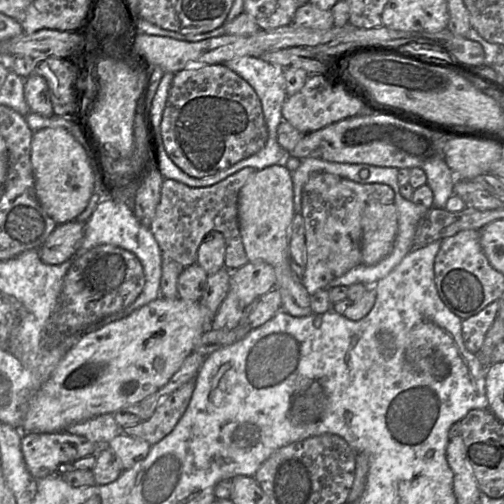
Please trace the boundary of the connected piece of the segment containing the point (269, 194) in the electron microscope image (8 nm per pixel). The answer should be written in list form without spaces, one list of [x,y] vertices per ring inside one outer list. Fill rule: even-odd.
[[[275,164],[256,170],[241,188],[238,196],[240,235],[248,261],[263,261],[275,271],[275,288],[282,300],[282,310],[295,317],[312,314],[310,295],[301,279],[291,270],[288,259],[290,228],[294,215],[292,172]]]

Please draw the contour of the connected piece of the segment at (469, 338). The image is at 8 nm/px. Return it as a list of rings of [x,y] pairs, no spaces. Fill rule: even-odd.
[[[494,301],[479,313],[462,320],[463,342],[468,351],[477,354],[485,336],[498,315],[499,302]]]

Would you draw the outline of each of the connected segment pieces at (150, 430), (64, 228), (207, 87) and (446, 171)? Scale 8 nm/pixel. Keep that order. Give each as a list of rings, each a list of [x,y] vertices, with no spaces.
[[[196,378],[170,393],[158,405],[152,416],[136,425],[122,428],[125,435],[145,440],[151,446],[173,431],[185,413],[196,385]]]
[[[69,221],[58,225],[38,249],[40,259],[52,265],[59,265],[72,258],[84,236],[84,223]]]
[[[224,64],[188,66],[174,74],[160,131],[170,159],[195,178],[213,176],[256,154],[268,139],[258,95]]]
[[[443,156],[431,158],[421,168],[427,176],[427,185],[433,192],[434,207],[445,209],[448,199],[454,194],[456,176]]]

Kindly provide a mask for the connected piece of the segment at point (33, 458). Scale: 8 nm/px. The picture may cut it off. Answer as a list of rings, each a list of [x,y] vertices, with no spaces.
[[[66,431],[23,433],[21,451],[33,479],[57,474],[60,465],[96,455],[100,446]]]

